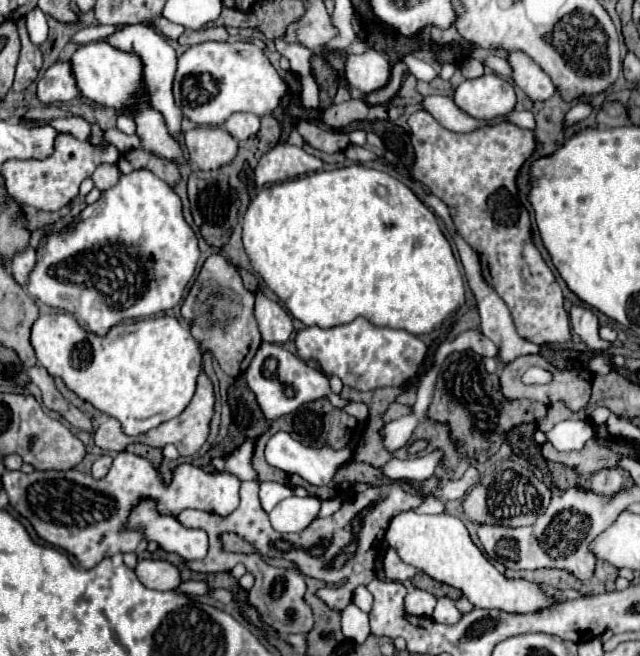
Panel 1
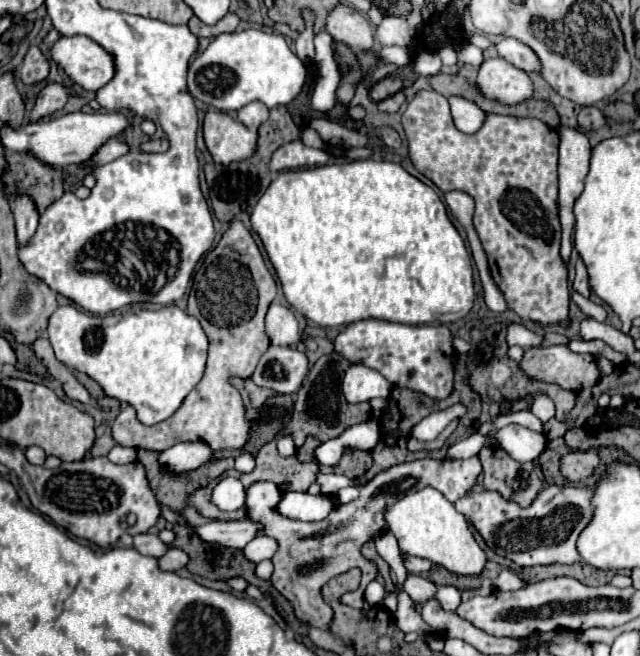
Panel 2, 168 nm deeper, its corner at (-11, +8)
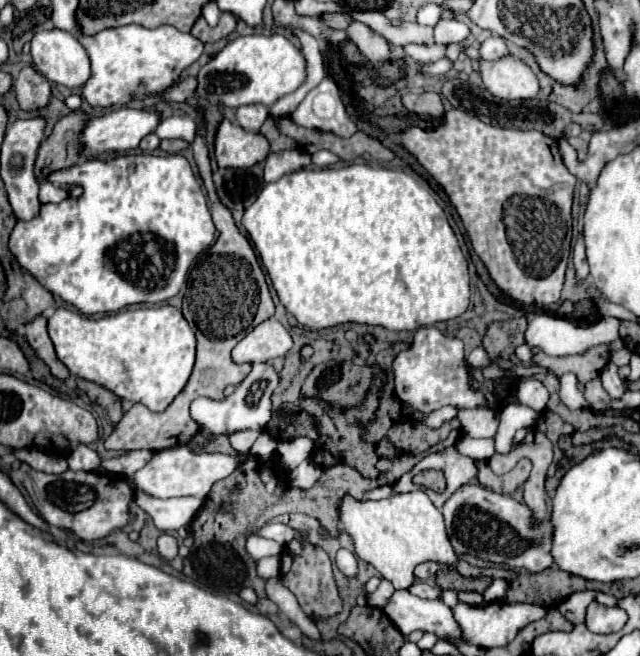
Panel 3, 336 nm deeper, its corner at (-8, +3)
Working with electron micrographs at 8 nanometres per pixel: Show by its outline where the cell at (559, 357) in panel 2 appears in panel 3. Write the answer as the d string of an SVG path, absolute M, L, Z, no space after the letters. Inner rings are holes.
M605 344L593 346L583 354L561 356L561 358L549 356L541 350L533 350L533 364L547 368L557 378L561 378L565 372L573 372L573 374L577 374L581 384L587 384L589 380L597 378L599 372L603 370L603 366L607 364L607 358L609 358L609 348Z

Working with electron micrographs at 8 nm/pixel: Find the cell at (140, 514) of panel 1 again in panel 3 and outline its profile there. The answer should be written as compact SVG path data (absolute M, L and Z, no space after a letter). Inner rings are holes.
M267 524L267 526L261 526L257 532L257 536L263 536L263 538L269 538L269 540L275 540L279 544L287 544L289 540L293 538L301 538L299 532L291 530L289 526L285 524Z

